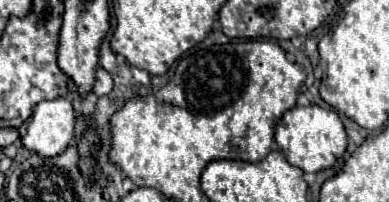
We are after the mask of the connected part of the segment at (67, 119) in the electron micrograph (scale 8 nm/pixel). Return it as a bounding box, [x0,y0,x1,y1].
[19,99,75,157]

